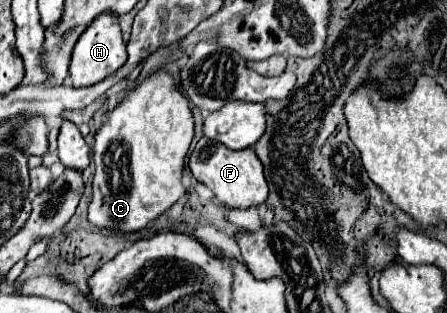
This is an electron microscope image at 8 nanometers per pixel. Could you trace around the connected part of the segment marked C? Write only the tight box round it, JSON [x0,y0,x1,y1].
[89,71,193,233]

